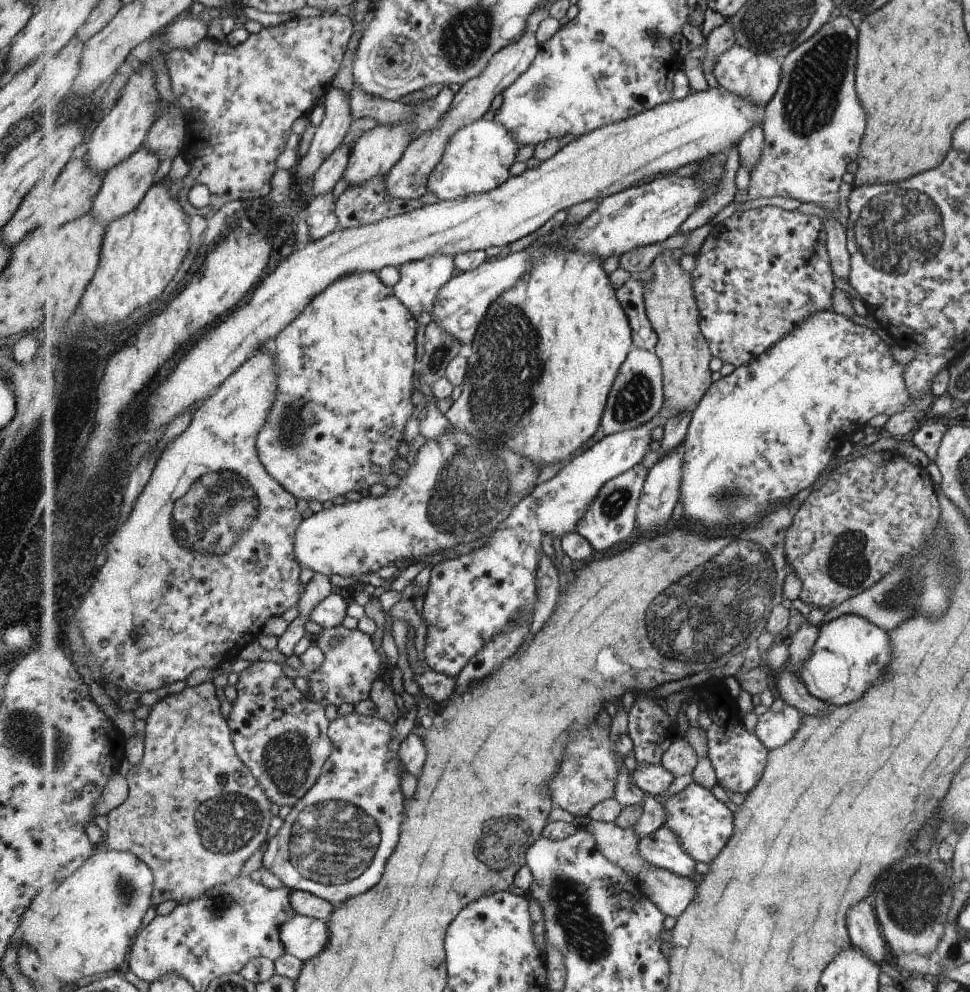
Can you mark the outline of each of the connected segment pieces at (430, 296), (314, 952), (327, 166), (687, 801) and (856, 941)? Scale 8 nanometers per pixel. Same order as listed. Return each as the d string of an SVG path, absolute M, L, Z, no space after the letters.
M437 255L408 262L399 268L400 280L393 286L395 294L413 312L429 312L434 309L443 285L458 273L456 255Z
M296 914L282 926L282 941L287 953L305 962L318 957L327 948L329 932L325 921Z
M347 144L341 145L337 150L333 151L331 156L326 158L320 170L314 176L314 194L311 198L322 195L335 188L335 184L344 178L344 172L350 163L352 149Z
M695 782L664 802L665 825L676 832L682 847L697 862L709 864L724 849L734 833L734 812L723 803L711 790Z
M861 902L848 914L848 929L853 948L881 964L887 956L886 938L881 934L876 907Z

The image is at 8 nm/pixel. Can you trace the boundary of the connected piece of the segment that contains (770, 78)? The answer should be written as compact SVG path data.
M739 43L719 56L712 72L721 86L751 99L752 104L765 108L773 100L782 81L782 63L778 58L767 53L756 53Z

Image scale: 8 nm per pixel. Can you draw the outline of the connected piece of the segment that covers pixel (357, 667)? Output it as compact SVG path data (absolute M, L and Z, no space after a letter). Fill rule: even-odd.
M339 625L330 629L324 629L320 634L317 641L319 648L324 652L324 663L313 672L307 674L306 684L308 687L308 697L319 704L325 706L337 706L341 708L343 704L350 704L352 707L358 705L360 702L370 698L372 688L375 681L381 679L384 674L383 668L381 668L381 656L371 640L369 634L365 634L360 628L349 629L345 626ZM335 637L340 638L340 642L333 648L328 641L333 640Z

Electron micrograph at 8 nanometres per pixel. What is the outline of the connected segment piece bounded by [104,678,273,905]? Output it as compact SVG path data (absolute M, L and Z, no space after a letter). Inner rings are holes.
M207 678L200 685L190 686L178 693L171 693L165 698L157 701L151 708L151 712L147 717L145 726L144 749L142 760L139 764L131 766L128 773L130 783L130 797L117 808L108 812L109 827L105 834L104 844L109 849L116 851L127 851L133 853L137 858L142 859L154 871L156 878L153 904L161 904L165 900L175 900L178 903L188 903L193 899L203 896L208 890L219 885L233 882L237 879L245 862L257 852L264 849L269 841L267 832L271 826L271 806L272 800L267 796L266 790L260 785L258 778L255 778L251 769L239 758L238 751L234 745L232 730L229 722L221 716L221 704L219 698L215 696L215 684L213 679Z

